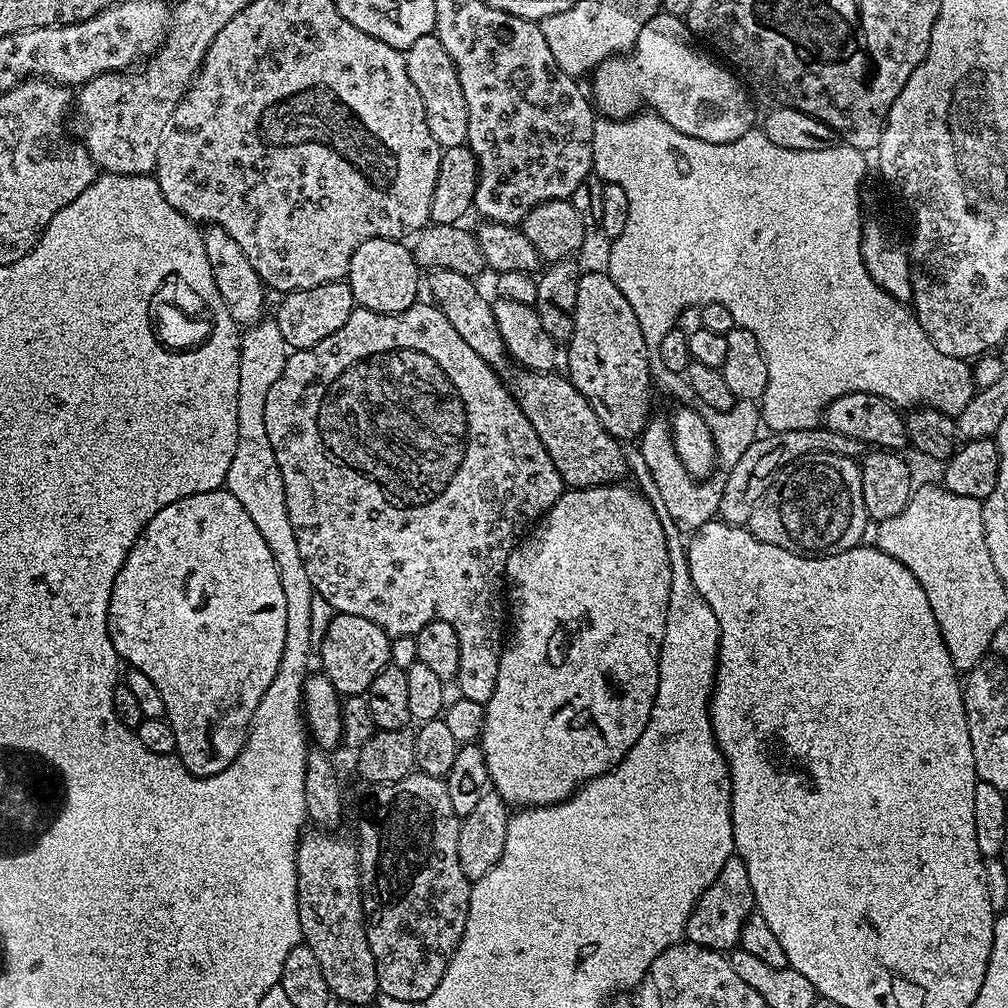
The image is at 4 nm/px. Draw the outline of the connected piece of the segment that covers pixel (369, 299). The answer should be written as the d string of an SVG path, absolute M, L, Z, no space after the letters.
M370 238L370 242L362 242L362 246L354 250L346 282L359 307L375 312L401 312L417 303L419 296L416 295L420 288L422 292L422 270L416 265L412 249L407 243L386 238Z

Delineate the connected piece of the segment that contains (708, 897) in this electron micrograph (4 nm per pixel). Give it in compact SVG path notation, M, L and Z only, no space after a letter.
M734 854L722 866L716 881L696 899L696 905L684 927L687 943L728 954L739 945L744 920L753 915L753 912L754 901L750 890L750 878L740 857Z

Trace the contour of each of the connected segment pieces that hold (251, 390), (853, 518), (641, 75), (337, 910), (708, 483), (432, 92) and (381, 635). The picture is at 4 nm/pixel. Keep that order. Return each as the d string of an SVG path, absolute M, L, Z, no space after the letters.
M260 318L243 329L238 362L238 446L234 450L234 462L230 462L226 490L242 502L246 514L250 514L254 526L258 526L262 538L267 540L275 538L281 530L290 530L284 483L270 438L266 438L266 394L278 382L289 355L288 343L282 338L275 319Z
M814 454L789 464L772 479L772 485L768 487L758 506L754 506L754 514L750 514L746 527L754 538L770 546L782 546L782 550L809 556L826 556L857 547L863 541L860 539L863 538L864 531L870 528L866 502L862 502L859 463L850 456Z
M663 10L657 12L650 22L646 22L646 26L642 26L632 48L619 56L603 60L591 73L590 99L595 111L610 120L626 120L645 108L670 122L674 130L690 134L690 138L702 138L702 142L715 144L734 142L734 138L742 138L742 134L753 131L755 124L752 123L755 120L757 123L758 112L756 116L752 109L754 100L747 87L741 83L735 71L729 70L719 59L711 60L706 53L699 52L695 43L697 41L692 31L681 17L672 16Z
M332 830L305 831L300 836L294 848L294 867L296 870L296 902L298 908L298 932L302 935L303 943L307 944L310 950L314 950L314 958L318 958L318 966L322 966L322 978L326 978L326 986L333 997L336 996L344 1004L368 1004L377 999L380 987L378 986L378 970L374 966L374 954L370 954L370 946L364 929L364 900L360 896L360 857L355 843L352 844L344 836L335 836Z
M653 419L641 432L638 443L642 462L650 474L663 506L661 509L670 524L672 522L680 531L691 534L706 522L715 519L720 509L724 481L718 476L711 480L698 481L689 474L678 458L677 451L674 450L671 425L665 419L664 421Z
M435 34L418 38L418 42L414 42L414 46L404 52L404 61L406 74L410 74L410 82L414 82L418 95L422 98L422 110L426 110L426 126L430 134L434 134L434 142L438 142L441 149L465 143L468 138L466 106L454 62L450 62L450 54L446 54L440 39Z
M335 613L331 617L333 620L324 628L324 637L318 640L318 660L320 656L320 664L322 674L328 681L336 687L341 697L358 696L367 693L370 682L374 682L374 678L378 678L378 674L383 668L389 667L392 659L392 640L382 630L382 626L374 626L374 622L370 622L370 618L358 618L358 614L342 614Z

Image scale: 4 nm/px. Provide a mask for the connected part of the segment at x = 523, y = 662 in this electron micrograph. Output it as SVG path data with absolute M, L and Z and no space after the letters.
M623 483L599 484L596 488L566 490L556 500L556 505L540 517L538 523L517 543L506 562L506 600L510 605L510 635L500 650L498 676L494 694L482 708L482 723L478 729L478 743L484 755L491 787L505 805L543 806L568 799L587 780L603 776L619 764L628 751L638 742L642 730L652 713L658 686L660 647L666 630L666 614L670 598L672 567L668 553L669 537L664 537L665 521L661 513L652 509L644 496Z

